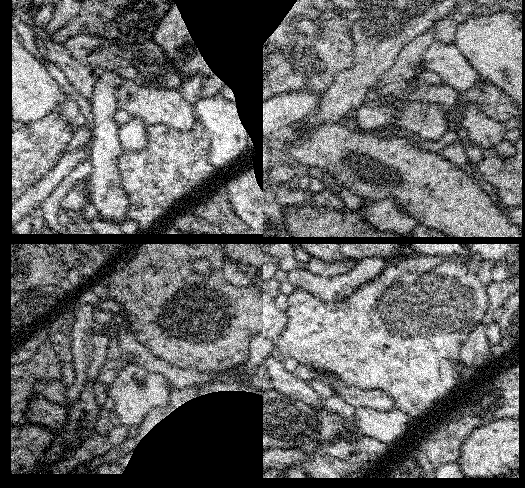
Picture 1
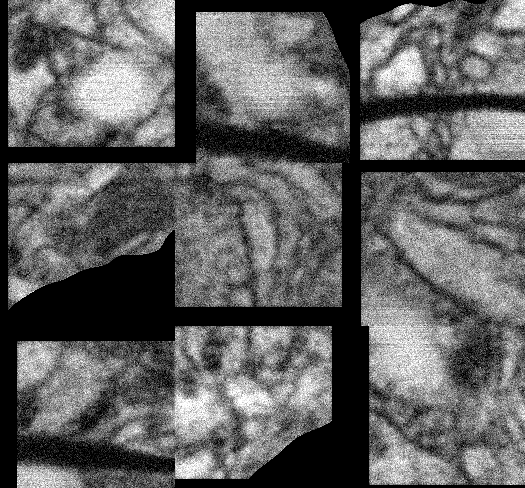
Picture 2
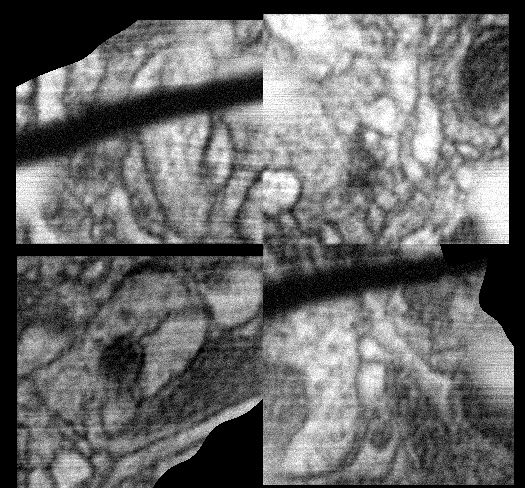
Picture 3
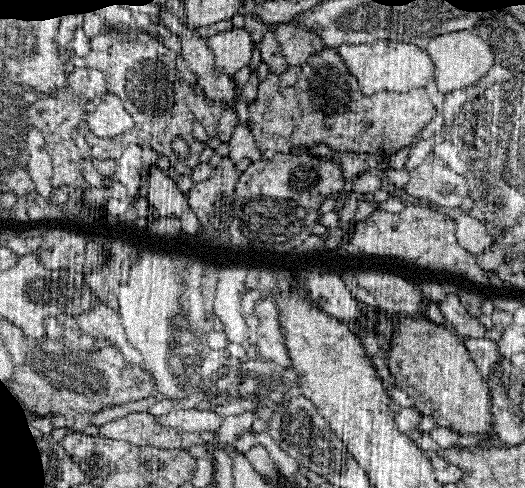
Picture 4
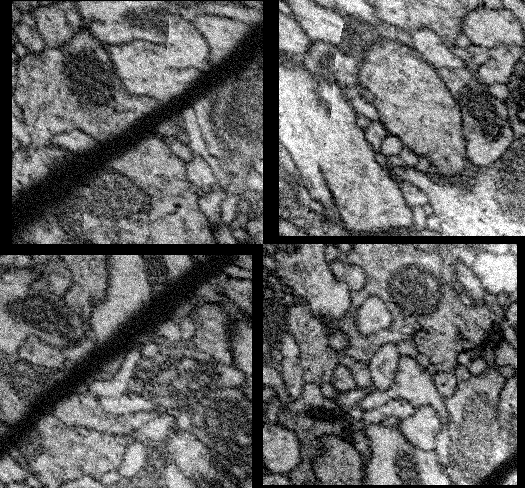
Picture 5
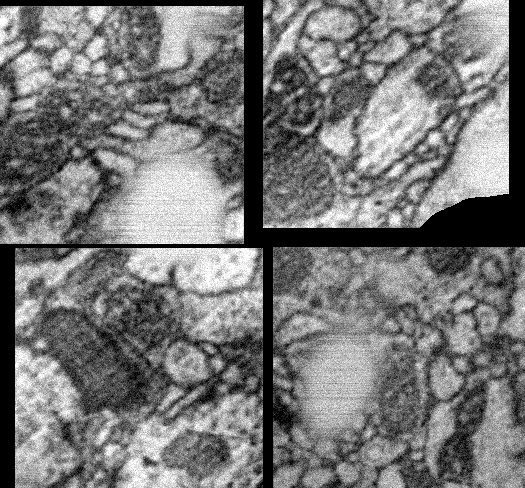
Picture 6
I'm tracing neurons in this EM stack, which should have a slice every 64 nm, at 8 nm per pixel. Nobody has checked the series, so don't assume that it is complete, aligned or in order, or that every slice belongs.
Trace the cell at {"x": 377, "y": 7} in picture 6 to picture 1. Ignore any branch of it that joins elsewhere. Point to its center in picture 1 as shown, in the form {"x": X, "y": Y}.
{"x": 397, "y": 333}

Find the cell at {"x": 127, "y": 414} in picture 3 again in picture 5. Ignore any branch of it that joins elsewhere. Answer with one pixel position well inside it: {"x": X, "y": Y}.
{"x": 57, "y": 24}

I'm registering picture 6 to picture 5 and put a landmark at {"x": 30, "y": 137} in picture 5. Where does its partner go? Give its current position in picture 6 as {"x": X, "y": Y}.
{"x": 346, "y": 321}

